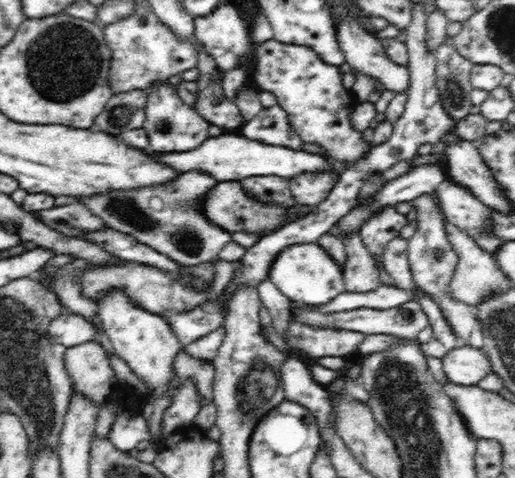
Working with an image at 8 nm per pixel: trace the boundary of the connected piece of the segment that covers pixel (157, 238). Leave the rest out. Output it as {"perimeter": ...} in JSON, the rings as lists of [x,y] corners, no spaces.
{"perimeter":[[[190,171],[186,175],[178,175],[178,179],[166,185],[154,185],[146,189],[140,187],[130,191],[106,191],[96,193],[92,197],[84,197],[80,201],[86,203],[92,213],[100,215],[100,219],[104,219],[108,227],[128,233],[136,237],[140,243],[165,254],[180,266],[188,267],[211,263],[222,248],[232,241],[230,233],[208,223],[208,219],[200,211],[202,201],[214,185],[216,181],[210,179],[210,175]]]}

